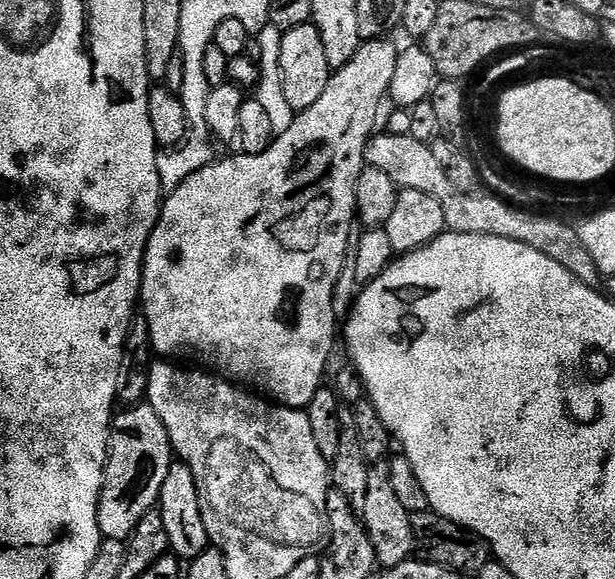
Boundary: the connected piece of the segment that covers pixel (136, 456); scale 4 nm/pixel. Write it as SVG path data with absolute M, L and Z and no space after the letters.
M134 404L115 413L110 431L110 447L102 495L98 501L98 523L103 539L126 542L136 532L136 524L158 505L160 488L176 455L168 432L149 404Z

